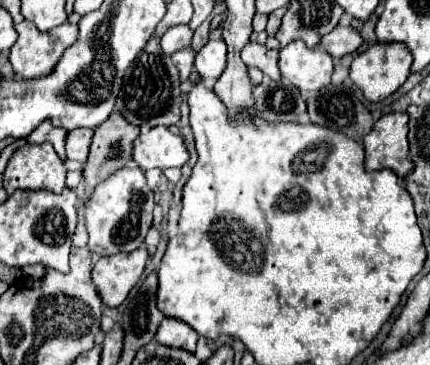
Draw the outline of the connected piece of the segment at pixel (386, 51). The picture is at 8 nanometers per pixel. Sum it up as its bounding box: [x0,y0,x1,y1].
[350,43,412,103]

